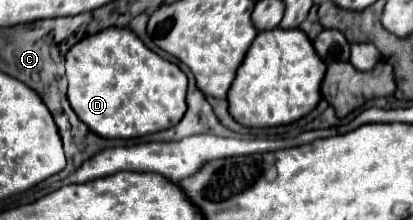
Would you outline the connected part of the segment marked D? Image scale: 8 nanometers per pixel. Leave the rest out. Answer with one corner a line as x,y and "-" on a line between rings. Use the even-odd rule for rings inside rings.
108,28
74,44
66,54
68,100
76,116
102,138
138,138
172,128
186,112
186,74
148,50
130,28

